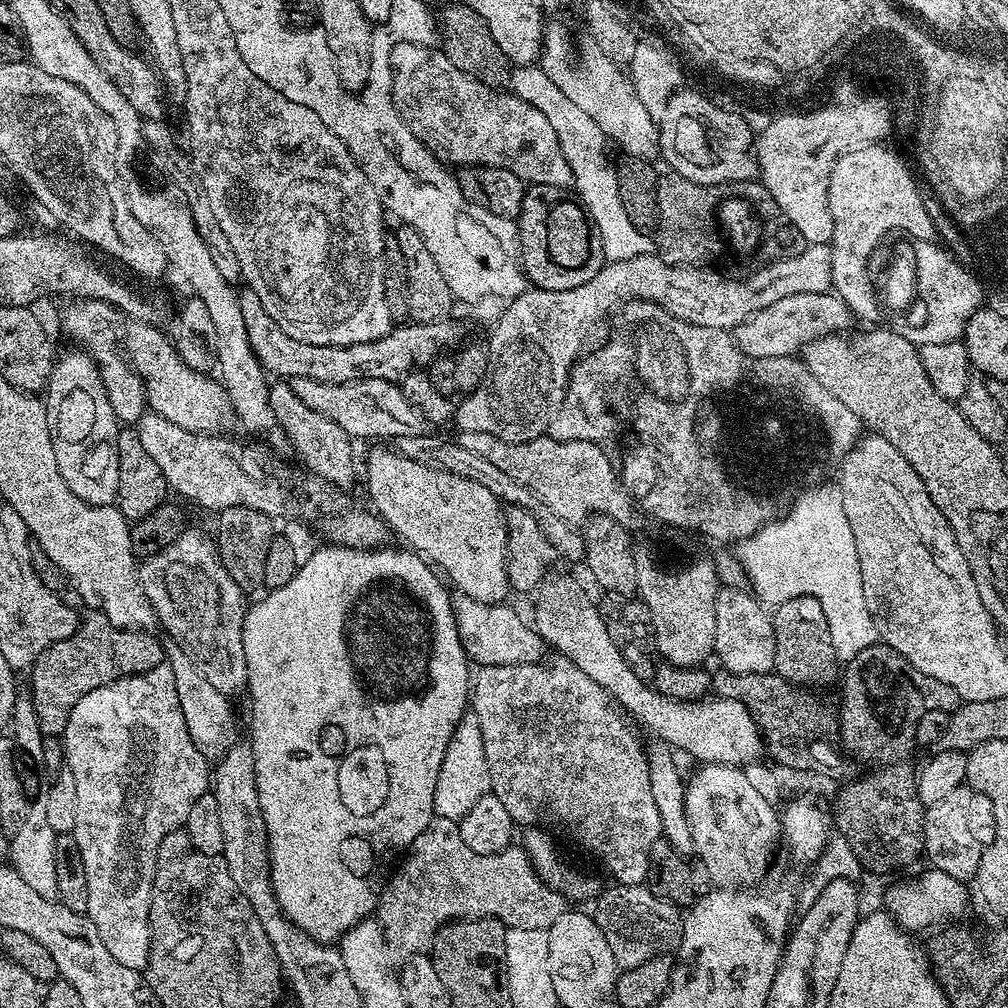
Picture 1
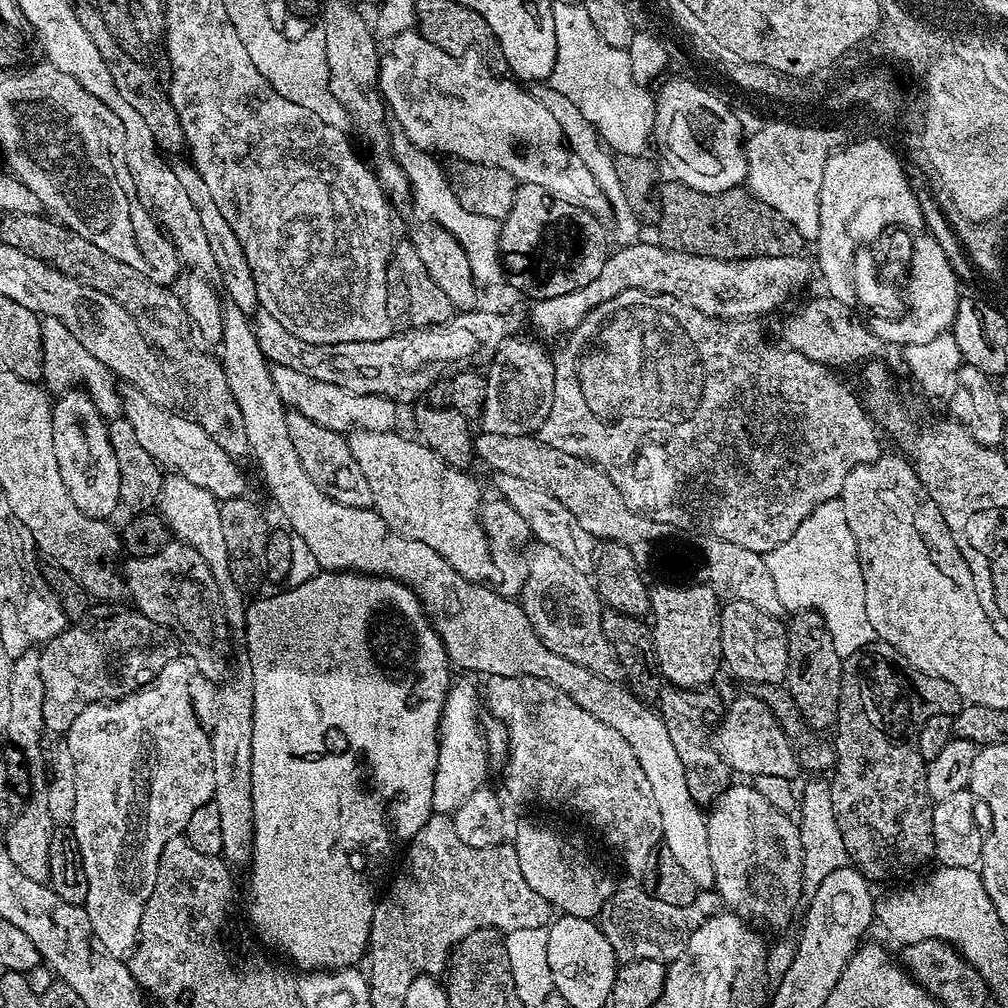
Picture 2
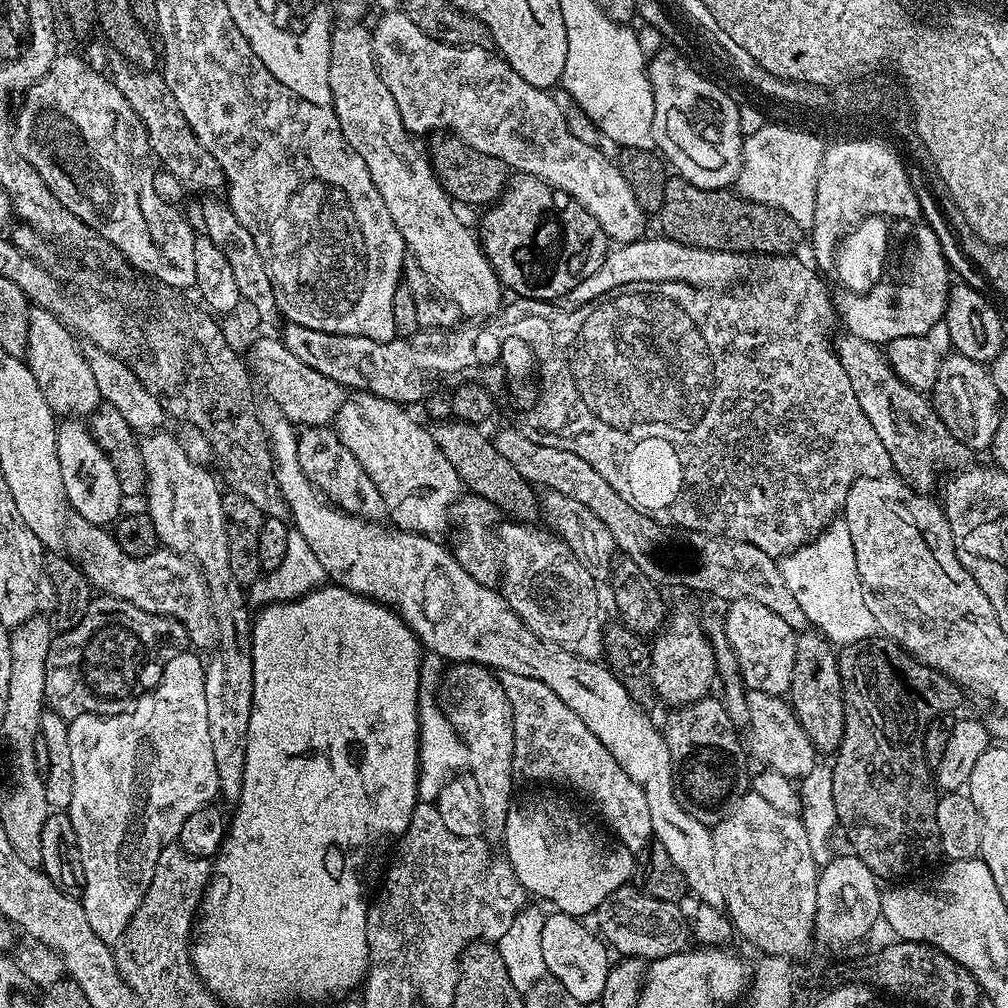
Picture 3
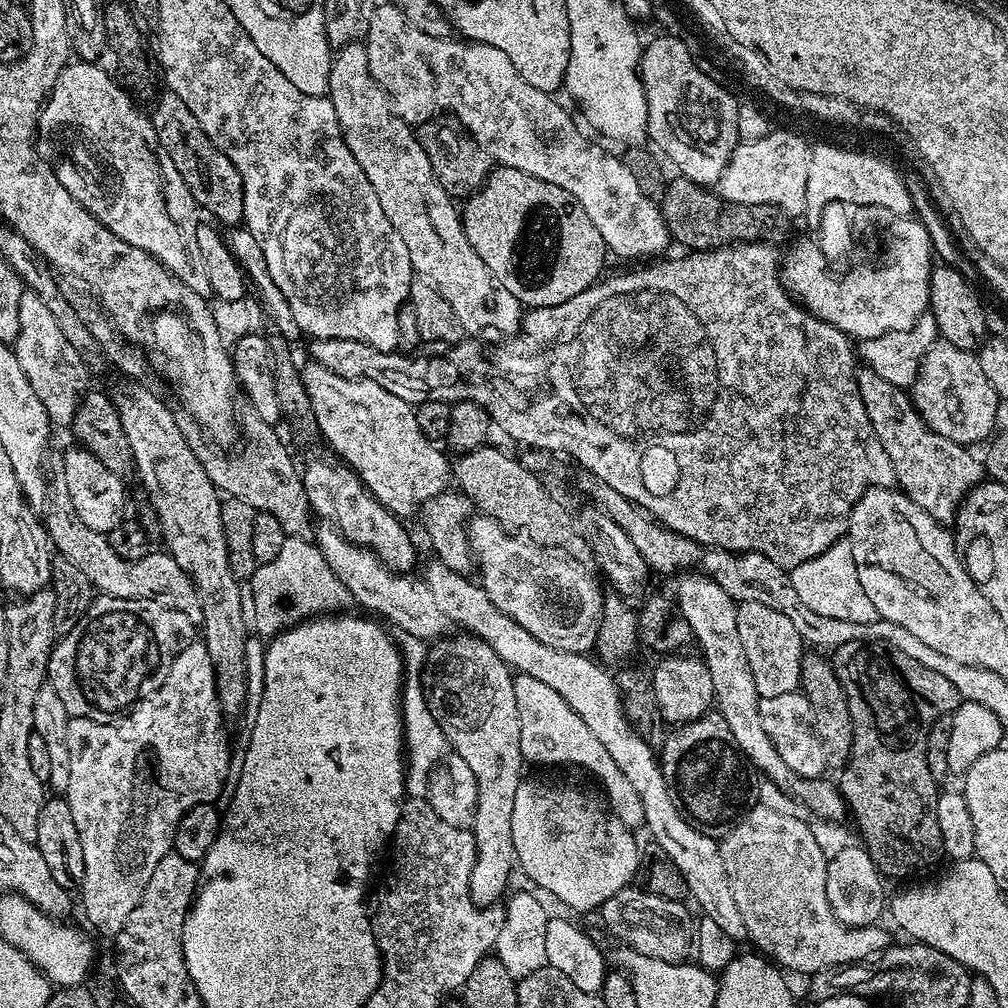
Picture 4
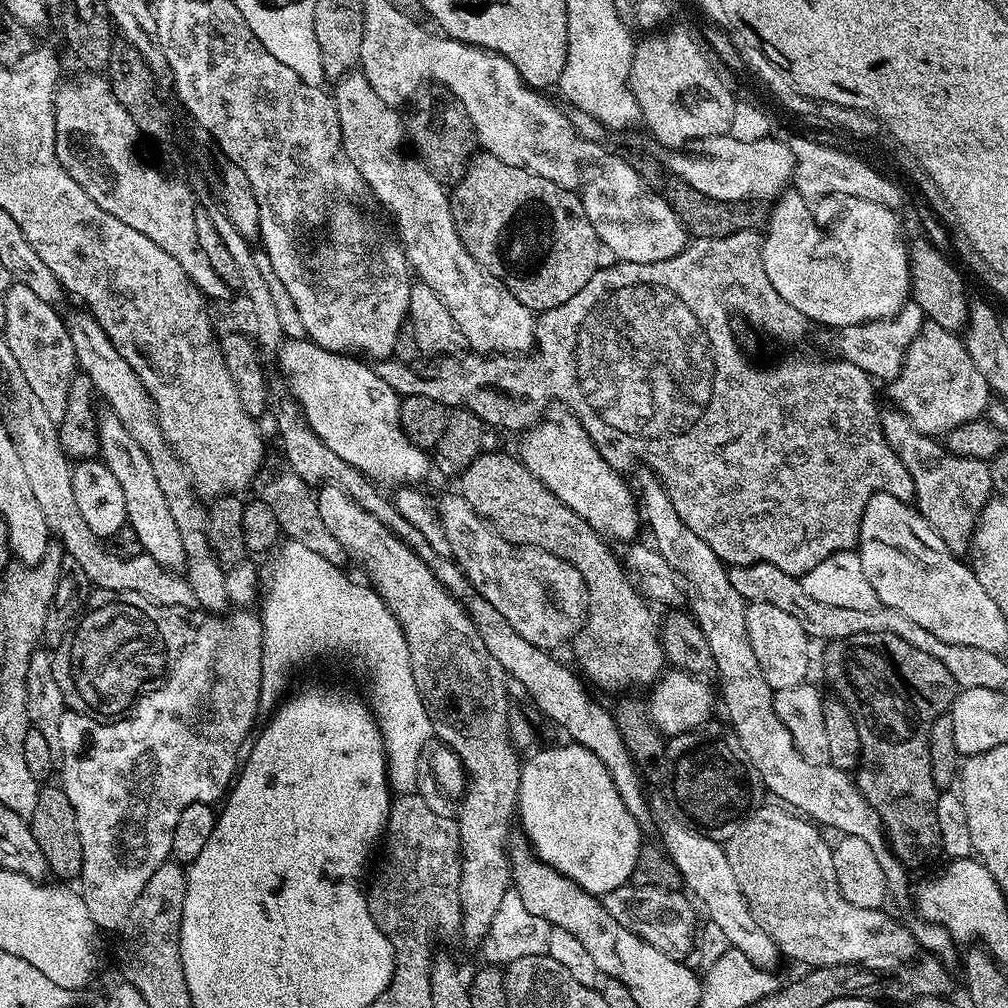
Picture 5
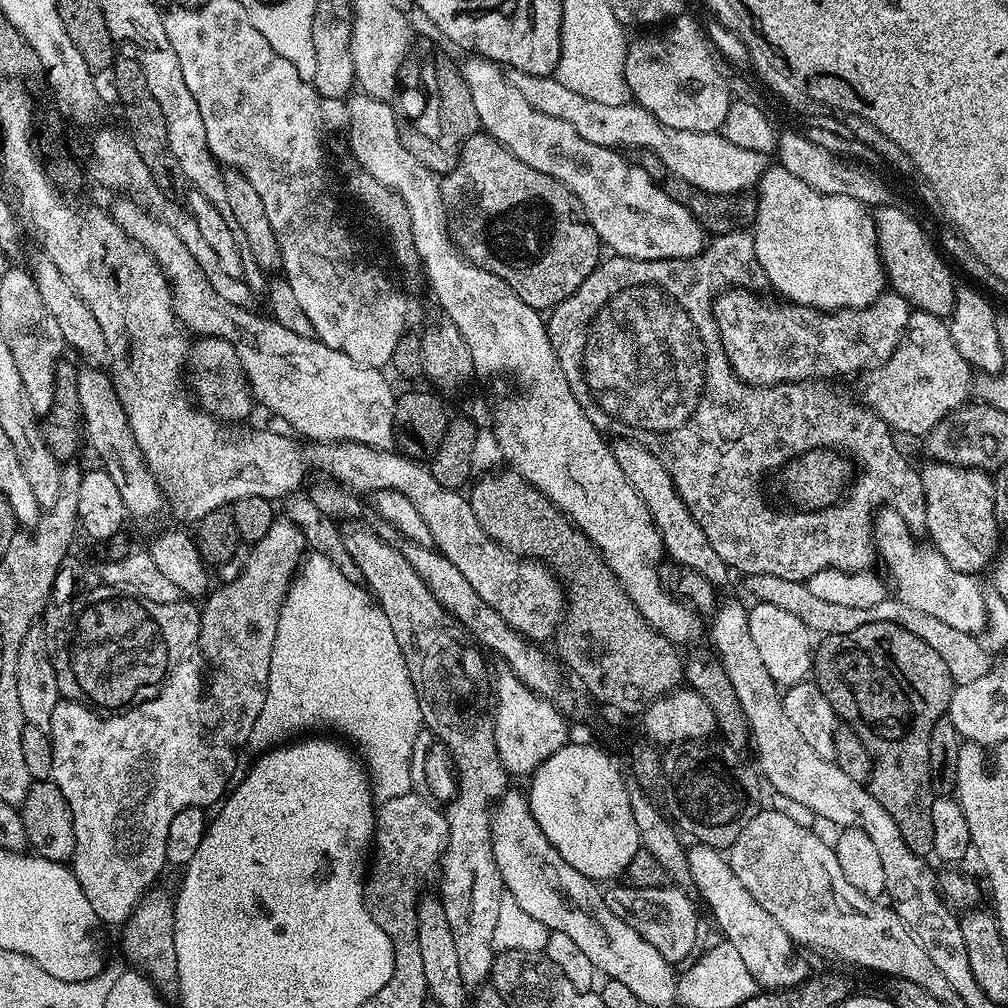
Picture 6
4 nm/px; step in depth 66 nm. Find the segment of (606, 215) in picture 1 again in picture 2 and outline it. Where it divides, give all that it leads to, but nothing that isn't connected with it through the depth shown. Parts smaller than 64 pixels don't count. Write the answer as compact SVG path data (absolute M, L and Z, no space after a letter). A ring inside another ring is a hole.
M542 84L535 89L534 94L539 98L550 114L554 115L558 124L562 126L564 138L568 143L568 147L572 152L578 154L585 162L586 168L594 175L595 181L598 182L599 188L603 190L604 196L607 198L610 205L611 215L614 214L614 226L612 225L612 234L616 238L619 245L625 246L628 244L635 244L639 241L640 228L642 228L641 221L630 210L629 203L625 200L625 194L622 191L622 184L618 179L618 172L614 169L615 157L613 153L604 145L600 135L597 133L597 128L582 115L582 110L575 104L570 102L568 98L563 97L558 91L554 90L551 85Z

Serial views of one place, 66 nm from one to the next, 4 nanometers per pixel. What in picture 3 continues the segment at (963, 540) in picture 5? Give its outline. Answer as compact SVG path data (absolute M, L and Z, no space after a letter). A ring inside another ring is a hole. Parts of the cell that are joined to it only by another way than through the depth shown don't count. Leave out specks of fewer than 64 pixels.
M844 334L840 341L835 341L834 347L836 357L842 362L842 370L846 370L846 378L850 378L862 404L863 413L870 418L875 433L882 438L890 454L895 475L917 492L928 494L933 491L931 488L935 486L943 468L960 470L971 461L968 459L974 456L973 449L954 438L923 391L912 388L894 372L881 345L866 342L866 338Z

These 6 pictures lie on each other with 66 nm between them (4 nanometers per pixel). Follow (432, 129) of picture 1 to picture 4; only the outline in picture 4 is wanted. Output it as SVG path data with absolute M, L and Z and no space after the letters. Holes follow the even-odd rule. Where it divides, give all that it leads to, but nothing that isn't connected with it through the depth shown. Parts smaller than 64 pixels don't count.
M380 2L370 18L366 47L370 74L374 74L378 86L382 86L384 93L392 99L392 109L398 118L419 126L427 120L435 121L441 114L451 114L460 127L465 128L479 142L480 147L492 155L497 165L522 170L534 178L562 186L562 190L571 194L584 207L586 214L590 214L590 222L598 226L598 234L602 234L609 253L652 256L670 244L668 227L659 203L642 194L642 186L634 182L634 174L626 170L623 159L619 155L611 156L606 149L591 144L572 121L571 114L556 101L557 97L542 90L534 90L534 86L530 86L526 78L514 70L514 62L510 62L510 58L506 58L498 46L422 34L422 30L406 22L404 15L392 3Z

